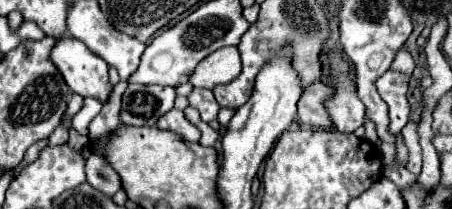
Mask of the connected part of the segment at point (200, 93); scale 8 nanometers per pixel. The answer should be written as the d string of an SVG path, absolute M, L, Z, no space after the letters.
M194 88L192 94L188 96L188 102L190 102L192 108L196 108L196 110L200 112L200 116L202 116L204 122L212 122L212 120L216 120L216 116L218 116L218 108L220 108L220 106L218 106L218 102L216 102L212 90Z

